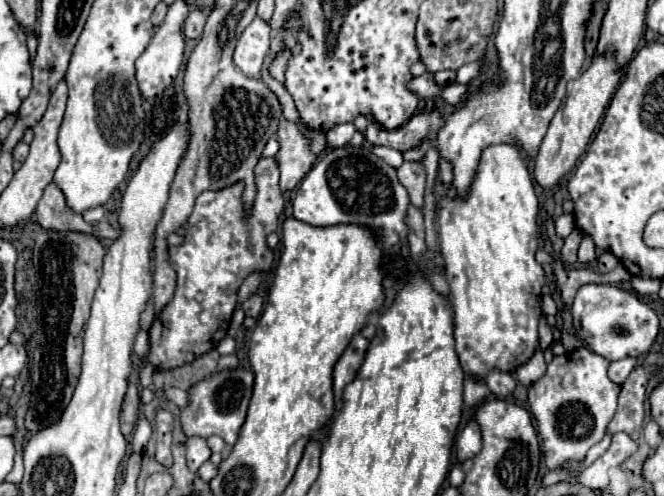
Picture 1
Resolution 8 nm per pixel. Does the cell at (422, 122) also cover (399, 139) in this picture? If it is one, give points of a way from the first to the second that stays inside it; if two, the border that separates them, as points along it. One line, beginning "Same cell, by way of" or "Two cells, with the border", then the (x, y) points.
Same cell, by way of (410, 137), (401, 141)

